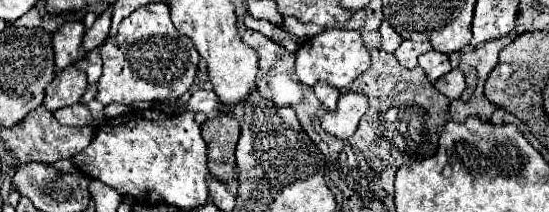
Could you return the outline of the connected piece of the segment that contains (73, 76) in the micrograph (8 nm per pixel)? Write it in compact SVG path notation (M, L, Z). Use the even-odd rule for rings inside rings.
M76 65L66 67L66 71L58 73L56 79L46 87L46 97L44 97L44 107L48 111L56 111L60 107L68 107L80 101L88 87L86 73L78 69Z

